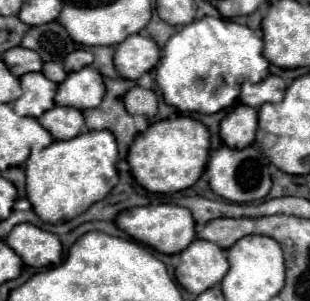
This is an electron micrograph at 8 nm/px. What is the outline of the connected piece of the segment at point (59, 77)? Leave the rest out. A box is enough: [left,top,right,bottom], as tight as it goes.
[42,61,66,83]

